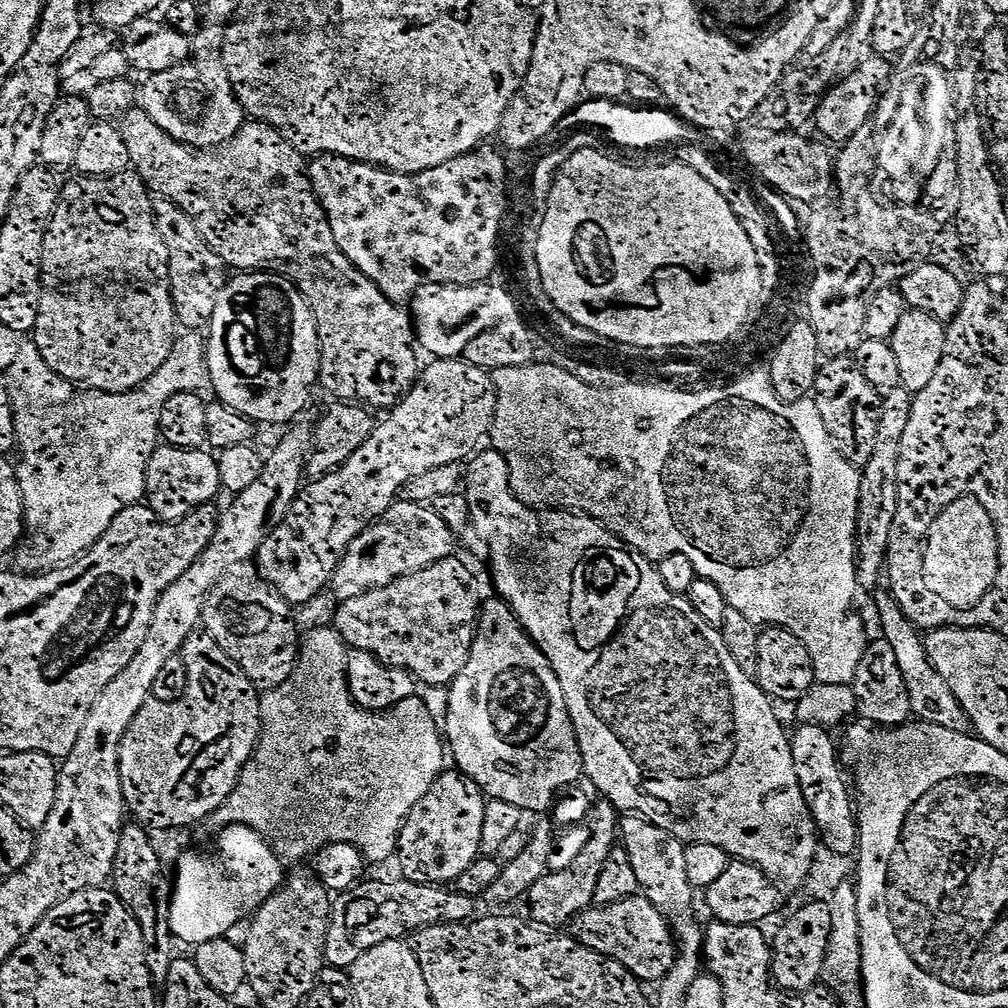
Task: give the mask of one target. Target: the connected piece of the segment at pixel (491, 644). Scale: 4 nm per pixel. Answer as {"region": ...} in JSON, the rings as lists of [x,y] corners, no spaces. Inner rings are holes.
{"region":[[[499,598],[491,599],[485,599],[480,609],[480,619],[476,626],[476,640],[472,644],[470,658],[466,662],[462,674],[458,674],[458,678],[453,680],[447,689],[447,692],[449,691],[448,717],[442,720],[442,728],[446,733],[446,744],[450,749],[451,759],[452,756],[456,759],[455,767],[463,772],[465,776],[469,776],[474,782],[478,782],[478,786],[483,790],[488,800],[510,802],[510,806],[518,806],[525,814],[544,811],[547,813],[554,804],[552,795],[559,788],[564,788],[567,784],[574,783],[578,778],[581,779],[584,764],[580,761],[580,743],[576,741],[576,731],[568,713],[566,698],[562,694],[562,682],[558,678],[558,674],[552,669],[552,665],[549,664],[544,656],[544,652],[531,640],[524,627],[520,625],[520,619],[512,613],[512,607]]]}

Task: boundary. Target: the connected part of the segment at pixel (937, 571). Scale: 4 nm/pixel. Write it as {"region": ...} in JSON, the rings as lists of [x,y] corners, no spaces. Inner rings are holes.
{"region":[[[962,500],[962,502],[958,502],[958,504],[950,504],[950,506],[946,508],[946,512],[942,514],[942,517],[932,522],[931,527],[931,548],[930,552],[928,552],[928,562],[926,562],[926,566],[923,566],[923,582],[926,582],[926,587],[929,588],[935,596],[942,598],[942,602],[946,602],[949,608],[967,608],[969,607],[970,602],[986,598],[988,584],[996,584],[998,578],[996,576],[972,576],[972,560],[976,560],[976,568],[988,568],[988,572],[996,572],[996,555],[1000,553],[1000,542],[994,542],[992,526],[984,526],[984,507],[978,506],[978,502],[972,502],[972,500]]]}

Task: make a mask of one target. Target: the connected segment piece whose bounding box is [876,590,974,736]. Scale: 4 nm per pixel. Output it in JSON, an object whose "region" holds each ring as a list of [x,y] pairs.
{"region":[[[883,591],[876,596],[876,612],[880,615],[880,628],[884,631],[881,632],[882,639],[890,642],[894,654],[898,654],[898,670],[902,670],[902,678],[910,694],[912,716],[917,721],[942,726],[958,734],[973,735],[971,718],[966,714],[966,710],[962,710],[958,698],[954,698],[946,678],[942,678],[942,674],[938,674],[936,667],[930,662],[921,633],[908,621],[906,614],[902,614],[900,603],[896,601],[895,595],[891,591]]]}

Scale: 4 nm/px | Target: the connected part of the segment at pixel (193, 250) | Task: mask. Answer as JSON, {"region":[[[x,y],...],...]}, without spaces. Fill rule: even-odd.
{"region":[[[153,195],[152,213],[156,215],[158,234],[162,234],[162,242],[166,242],[168,277],[179,327],[184,330],[207,329],[214,318],[214,306],[218,306],[218,294],[222,294],[226,283],[226,265],[214,250],[210,250],[198,226],[177,204],[164,196]]]}

